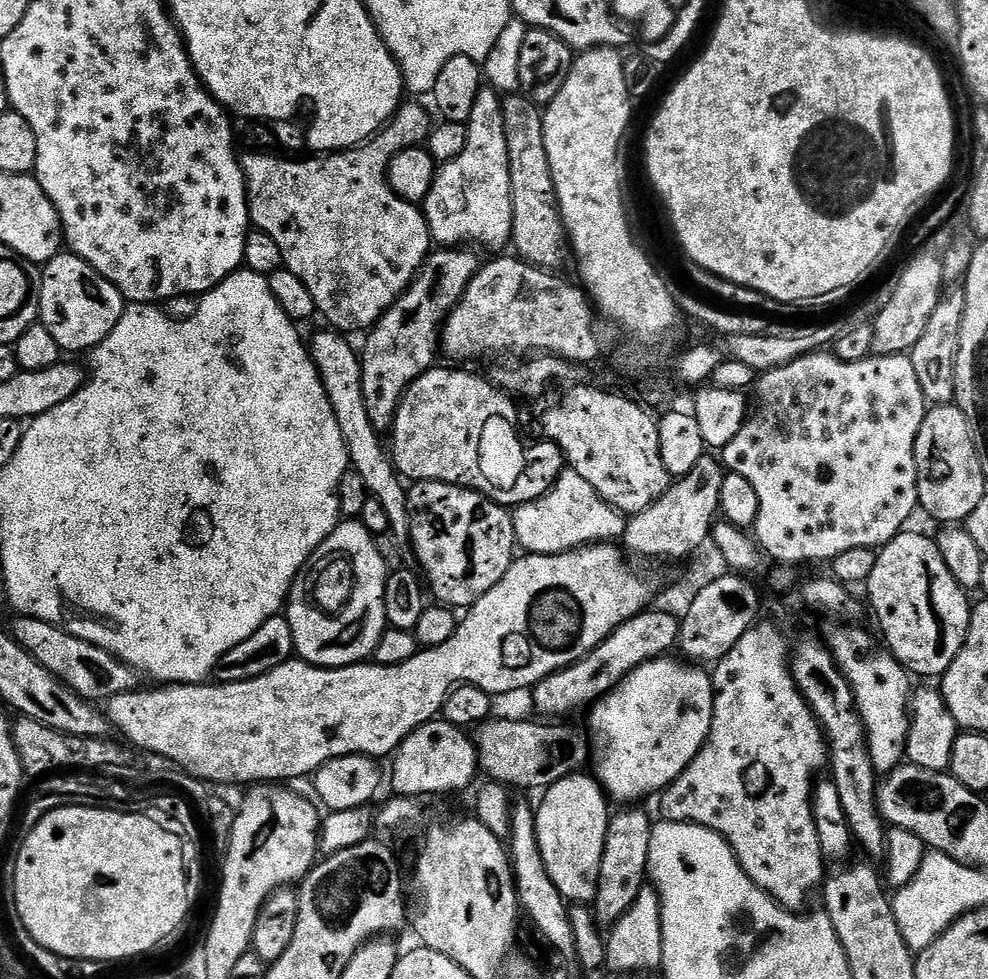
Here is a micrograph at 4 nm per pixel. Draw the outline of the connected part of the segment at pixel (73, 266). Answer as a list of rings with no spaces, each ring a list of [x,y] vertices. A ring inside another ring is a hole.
[[[61,254],[43,265],[40,282],[39,323],[54,334],[54,342],[65,352],[84,352],[97,348],[118,326],[126,307],[124,295],[104,276],[99,276],[81,256]]]

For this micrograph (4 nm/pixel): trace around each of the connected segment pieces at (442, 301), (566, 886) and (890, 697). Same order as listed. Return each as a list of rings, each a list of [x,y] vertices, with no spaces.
[[[436,250],[429,255],[428,259],[424,261],[424,265],[421,266],[419,272],[416,274],[416,279],[409,284],[408,289],[396,299],[396,303],[376,321],[374,327],[367,333],[368,341],[364,344],[364,352],[362,348],[362,359],[360,362],[360,369],[362,370],[362,398],[364,399],[366,406],[366,414],[370,416],[370,422],[377,434],[384,434],[392,427],[392,423],[396,421],[396,411],[400,405],[400,399],[404,396],[405,390],[413,384],[422,374],[426,374],[428,369],[433,367],[437,363],[436,352],[438,356],[438,345],[442,340],[442,322],[448,319],[448,315],[456,309],[457,302],[464,297],[464,292],[468,289],[468,284],[476,273],[480,271],[482,267],[482,260],[479,260],[475,256],[475,251],[472,250]]]
[[[580,775],[562,778],[546,789],[544,801],[535,809],[536,833],[542,862],[546,862],[554,886],[558,886],[565,901],[588,906],[596,899],[610,811],[606,794],[595,779]]]
[[[844,624],[829,634],[826,644],[836,665],[852,685],[852,695],[856,698],[856,710],[864,723],[872,765],[876,767],[877,773],[893,772],[905,759],[910,701],[914,691],[913,677],[891,652],[881,647],[878,640],[876,645],[875,638],[864,628],[851,628]]]

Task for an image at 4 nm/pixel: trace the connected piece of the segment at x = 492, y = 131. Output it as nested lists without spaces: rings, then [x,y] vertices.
[[[481,87],[478,98],[474,98],[474,110],[470,110],[467,126],[466,150],[462,150],[458,158],[454,158],[437,171],[436,181],[433,182],[430,194],[422,205],[424,218],[428,222],[428,230],[437,245],[476,246],[472,244],[481,244],[484,248],[504,250],[509,247],[512,238],[512,191],[510,190],[510,154],[506,146],[504,105],[501,93],[494,88]]]

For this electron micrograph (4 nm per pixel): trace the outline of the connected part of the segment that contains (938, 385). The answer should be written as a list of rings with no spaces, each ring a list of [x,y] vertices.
[[[952,286],[941,295],[922,338],[912,347],[910,359],[914,374],[918,374],[918,386],[922,386],[925,401],[932,406],[948,406],[956,399],[956,355],[962,334],[962,318],[966,314],[966,298],[963,287]]]

